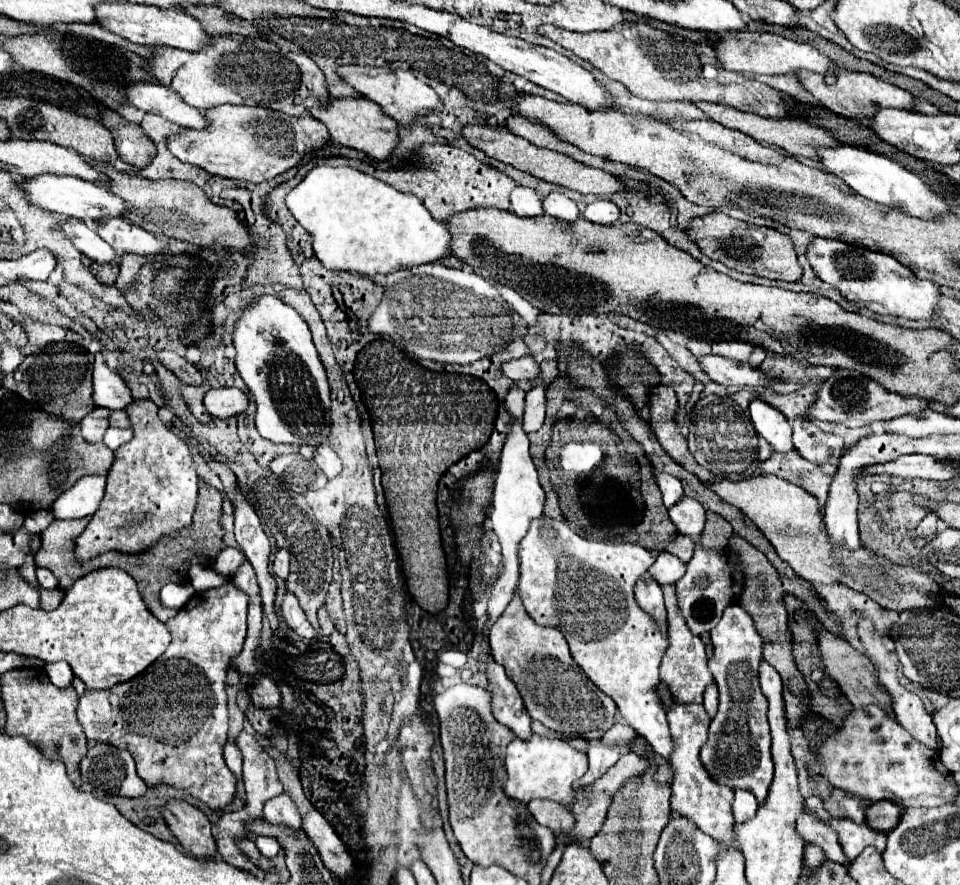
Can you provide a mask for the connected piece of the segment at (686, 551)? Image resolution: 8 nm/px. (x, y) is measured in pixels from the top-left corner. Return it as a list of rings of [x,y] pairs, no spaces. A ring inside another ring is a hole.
[[[677,533],[676,537],[672,539],[672,545],[668,547],[668,551],[674,553],[674,555],[678,555],[684,563],[688,563],[694,553],[694,541],[688,536]]]

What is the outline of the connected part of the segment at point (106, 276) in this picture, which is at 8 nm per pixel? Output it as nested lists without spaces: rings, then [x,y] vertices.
[[[82,255],[82,263],[96,275],[98,281],[102,281],[106,285],[112,285],[118,277],[118,265],[116,263],[96,263],[96,261],[88,259],[86,255]]]

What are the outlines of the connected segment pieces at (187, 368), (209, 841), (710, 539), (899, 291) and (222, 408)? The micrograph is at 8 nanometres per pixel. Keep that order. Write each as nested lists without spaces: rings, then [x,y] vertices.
[[[160,351],[158,359],[186,385],[202,385],[204,383],[204,375],[198,367],[194,367],[192,363],[188,363],[182,355],[174,353],[174,351]]]
[[[170,801],[162,809],[162,815],[180,845],[190,851],[196,859],[216,857],[212,825],[202,811],[184,801]]]
[[[708,511],[700,543],[708,549],[724,549],[724,545],[732,537],[732,533],[734,533],[732,525],[726,519],[722,519],[718,513]]]
[[[814,237],[806,249],[806,257],[814,273],[828,285],[836,287],[842,297],[858,307],[868,307],[878,315],[894,315],[908,319],[930,319],[938,311],[940,291],[936,283],[918,279],[908,267],[886,253],[876,253],[864,247],[852,247],[840,239]]]
[[[222,387],[222,389],[210,389],[204,397],[206,411],[216,419],[228,419],[234,415],[240,415],[248,407],[248,397],[244,391],[236,387]]]

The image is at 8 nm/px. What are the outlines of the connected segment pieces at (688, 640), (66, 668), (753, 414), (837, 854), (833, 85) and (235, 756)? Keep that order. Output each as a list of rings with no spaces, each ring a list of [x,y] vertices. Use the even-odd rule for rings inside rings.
[[[664,585],[664,605],[668,611],[668,625],[670,625],[670,647],[660,663],[660,679],[668,685],[672,697],[680,703],[702,703],[702,693],[704,689],[714,683],[714,677],[710,675],[710,669],[706,665],[706,651],[704,651],[704,643],[700,641],[700,637],[692,635],[692,631],[688,629],[680,609],[676,609],[676,587],[674,585]]]
[[[58,661],[58,663],[46,663],[46,673],[50,677],[50,681],[56,685],[56,687],[70,687],[72,685],[72,679],[74,679],[74,673],[70,669],[70,665],[66,661]]]
[[[754,399],[750,403],[750,419],[756,427],[756,431],[778,451],[778,453],[788,453],[794,449],[792,445],[792,427],[788,419],[768,405],[762,399]]]
[[[804,813],[800,819],[798,819],[798,825],[796,825],[798,833],[802,835],[802,839],[806,843],[816,843],[820,845],[824,851],[826,851],[826,857],[830,861],[836,861],[844,867],[848,867],[852,861],[844,855],[842,847],[840,847],[840,841],[836,837],[836,831],[826,825],[824,821],[820,821],[814,813]]]
[[[800,71],[796,75],[796,79],[808,89],[808,93],[812,93],[814,99],[818,99],[824,107],[828,107],[830,111],[842,115],[842,117],[856,117],[856,119],[870,119],[872,113],[880,107],[898,107],[898,109],[912,109],[914,105],[914,97],[892,85],[886,83],[870,73],[858,73],[858,71],[832,71],[832,73],[804,73]]]
[[[226,741],[224,745],[224,761],[230,767],[232,773],[238,777],[238,795],[244,797],[244,785],[242,785],[242,753],[234,741]]]

